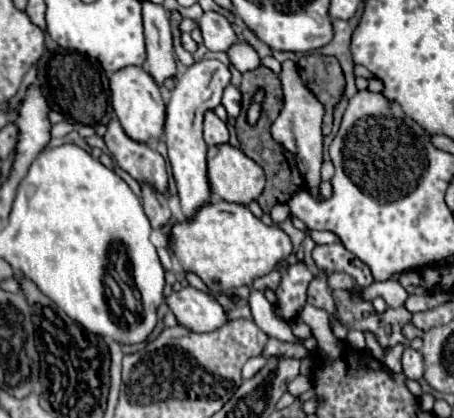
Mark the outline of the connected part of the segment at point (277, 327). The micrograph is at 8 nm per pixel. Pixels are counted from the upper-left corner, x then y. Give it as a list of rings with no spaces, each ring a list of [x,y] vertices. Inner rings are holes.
[[[252,291],[252,295],[250,295],[250,309],[252,309],[252,315],[254,315],[254,323],[256,323],[266,335],[276,337],[276,339],[280,339],[280,341],[288,341],[288,343],[302,343],[307,350],[317,348],[317,341],[313,336],[304,340],[298,339],[298,337],[290,331],[290,327],[286,325],[286,321],[274,315],[274,309],[272,309],[272,305],[268,303],[268,299],[264,297],[264,293]]]

